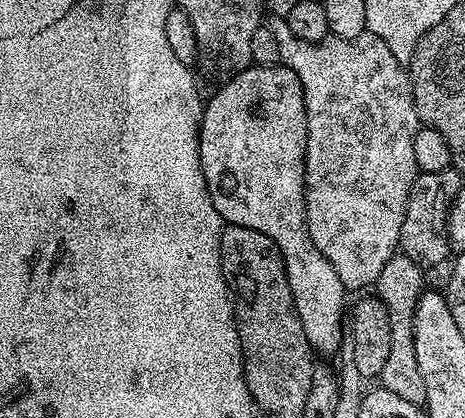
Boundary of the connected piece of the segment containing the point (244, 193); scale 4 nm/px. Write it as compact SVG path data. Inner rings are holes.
M251 65L238 76L223 83L212 99L205 101L200 115L200 170L225 223L254 228L262 236L270 236L282 252L286 268L286 280L290 280L290 292L294 296L294 308L298 308L298 320L302 320L302 332L317 355L339 355L340 341L346 333L346 291L338 272L330 268L330 260L314 248L310 240L304 199L304 157L306 156L306 108L304 89L294 71L286 65Z

